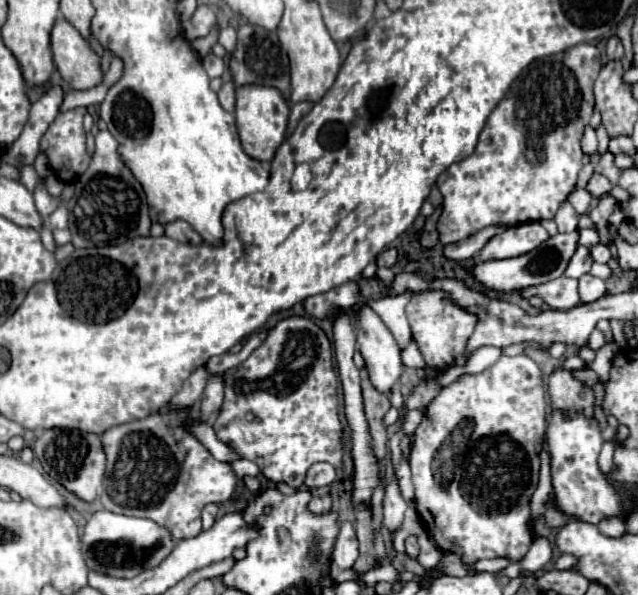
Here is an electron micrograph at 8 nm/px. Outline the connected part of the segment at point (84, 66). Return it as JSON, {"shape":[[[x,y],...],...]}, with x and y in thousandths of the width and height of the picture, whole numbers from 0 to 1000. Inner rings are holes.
{"shape":[[[91,30],[88,37],[91,40],[82,50],[82,91],[85,91],[85,108],[88,108],[91,121],[116,151],[141,151],[141,148],[154,145],[163,134],[157,94],[113,40],[107,40],[100,30]]]}

